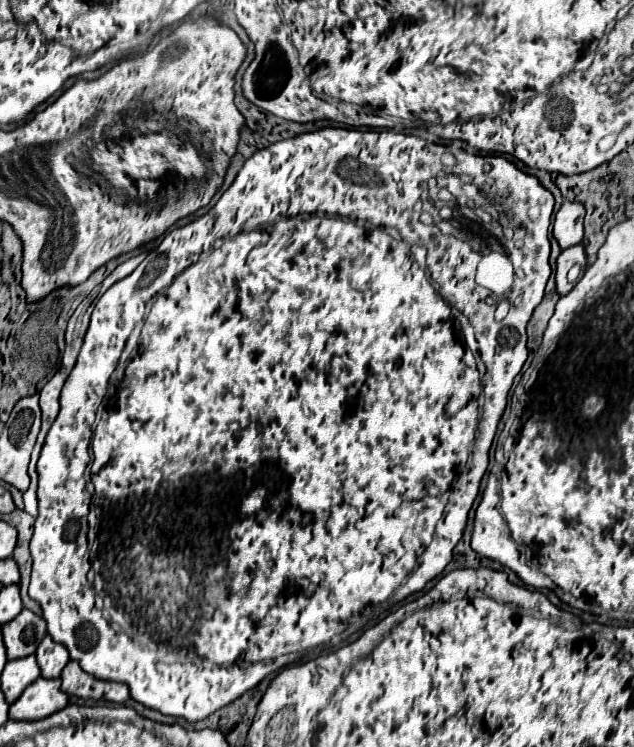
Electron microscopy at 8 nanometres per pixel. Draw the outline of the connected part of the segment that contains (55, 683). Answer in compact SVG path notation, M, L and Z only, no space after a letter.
M39 677L23 695L11 705L9 719L13 721L39 721L69 705L69 697L61 689L59 679Z

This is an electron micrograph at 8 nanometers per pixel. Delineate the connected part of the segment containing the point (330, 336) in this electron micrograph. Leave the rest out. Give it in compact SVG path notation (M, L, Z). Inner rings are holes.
M325 127L325 129L319 129L319 131L315 131L315 133L305 133L305 135L299 135L299 137L293 137L293 139L285 139L285 141L277 141L277 143L273 143L273 145L269 145L269 147L265 147L265 149L261 149L261 151L257 151L257 153L253 153L253 155L251 155L251 157L249 157L249 159L247 159L247 161L245 161L245 165L243 165L243 169L241 169L241 173L239 173L239 175L237 175L237 177L235 177L235 181L233 181L233 185L231 185L231 187L229 187L229 189L227 189L227 191L225 191L225 193L223 193L223 195L221 195L221 199L219 199L219 201L217 201L217 203L215 203L215 205L213 205L213 209L211 209L211 211L209 211L209 213L205 213L205 215L203 215L203 217L199 217L199 219L197 219L197 221L193 221L193 223L189 223L189 225L185 225L185 227L181 227L181 229L175 229L175 231L171 231L171 233L169 233L169 235L167 235L167 237L165 237L165 239L163 239L163 241L161 241L161 243L159 243L159 247L157 247L157 249L155 249L155 251L151 251L151 253L149 253L149 257L147 257L147 259L145 259L145 261L143 261L143 263L141 263L141 265L139 265L139 267L137 267L137 269L135 269L135 271L133 271L133 273L131 273L131 275L129 275L129 277L125 277L125 279L123 279L123 281L119 281L119 283L115 283L115 285L113 285L113 287L111 287L111 289L107 289L107 291L105 291L105 295L103 295L103 297L101 297L101 299L99 299L99 301L97 301L97 305L95 305L95 309L93 309L93 315L91 315L91 325L89 325L89 329L87 329L87 335L85 335L85 341L83 341L83 347L81 347L81 351L79 351L79 357L77 357L77 363L75 363L75 367L73 367L73 371L71 371L71 375L69 375L69 377L67 377L67 381L65 381L65 385L63 385L63 391L61 391L61 411L59 411L59 415L57 415L57 419L55 419L55 423L53 423L53 427L51 427L51 429L49 429L49 433L47 433L47 439L45 439L45 445L43 445L43 451L41 451L41 457L39 457L39 461L37 461L37 471L39 471L39 491L37 491L37 497L39 497L39 517L37 517L37 521L35 521L35 533L33 533L33 539L31 539L31 557L33 557L33 571L31 571L31 585L29 585L29 597L31 597L31 599L35 599L35 601L37 601L37 603L39 603L39 605L41 605L41 611L43 611L43 619L45 619L45 623L47 623L47 633L49 633L49 635L51 635L51 637L53 637L53 641L57 641L57 643L61 643L61 645L65 645L65 647L67 647L67 651L69 651L69 655L71 655L71 659L73 659L73 661L77 661L77 663L79 663L79 665L81 665L81 669L83 669L83 671L87 671L87 673L91 673L91 675L95 675L95 677L99 677L99 679L107 679L107 681L119 681L119 683L125 683L125 685L127 685L127 687L129 687L129 695L131 695L131 699L133 699L133 701L137 701L137 703L141 703L141 705L145 705L145 707L149 707L149 709L155 709L155 711L159 711L159 713L161 713L161 715L171 715L171 717L181 717L181 719L185 719L185 721L189 721L189 723L197 723L197 721L201 721L201 719L205 719L205 717L209 717L209 715L211 715L211 713L215 713L215 711L217 711L217 709L221 709L221 707L225 707L225 705L229 705L229 703L231 703L231 701L235 701L235 699L237 699L237 697L241 697L241 695L243 695L243 693L245 693L245 691L249 691L249 689L253 689L253 687L255 687L255 685L257 685L257 683L259 683L259 681L261 681L261 679L265 679L265 677L267 677L267 675L271 675L271 673L275 673L275 671L277 671L277 669L279 669L279 667L285 667L285 665L287 665L287 663L289 663L289 659L287 659L287 657L281 657L281 655L289 655L289 653L301 653L301 651L305 651L305 649L311 649L311 647L317 647L317 645L321 645L321 643L327 643L327 641L331 641L331 639L333 639L333 637L335 637L335 635L339 635L339 633L343 633L343 631L345 631L345 629L347 629L347 625L353 625L353 623L357 623L357 619L359 619L359 615L361 615L361 613L365 613L365 611L367 611L367 609L371 609L371 607L375 607L375 605L379 605L379 603L382 603L382 604L383 604L383 601L386 601L386 602L385 602L385 603L384 603L384 604L383 604L383 606L382 606L382 607L387 607L387 602L388 602L388 601L387 601L387 599L389 599L389 597L391 597L391 595L393 595L393 593L394 593L394 595L393 595L393 598L394 598L394 599L395 599L395 601L396 601L396 602L400 602L400 601L402 601L402 600L404 600L404 599L405 599L405 597L407 597L407 595L411 595L411 593L417 593L417 591L421 591L421 589L423 589L423 587L425 587L425 585L427 585L427 583L429 583L429 581L431 581L431 579L435 579L435 577L437 577L437 575L441 575L441 573L443 573L443 569L445 569L445 567L447 567L447 565L449 565L449 561L451 561L451 557L453 557L453 549L455 549L455 545L457 545L457 543L459 543L459 539L461 539L461 535L463 535L463 529L465 529L465 523L467 523L467 515L469 515L469 511L471 511L471 507L473 507L473 501L475 501L475 497L477 497L477 493L479 493L479 483L481 483L481 477L483 477L483 473L485 473L485 469L487 469L487 465L489 465L489 447L491 447L491 441L493 441L493 437L495 437L495 433L497 433L497 427L499 427L499 421L501 421L501 415L503 415L503 411L505 411L505 405L507 405L507 393L509 393L509 389L511 389L511 383L513 383L513 379L515 379L515 377L517 377L517 375L519 375L519 371L521 371L521 367L523 367L523 363L525 363L525 361L527 361L527 358L528 358L528 349L527 349L527 340L528 340L528 337L527 337L527 331L526 331L526 328L527 328L527 324L528 324L528 322L529 322L529 321L530 321L530 319L531 319L531 318L532 318L532 315L533 315L533 311L535 311L535 307L537 307L537 305L539 305L539 303L541 303L541 299L543 299L543 291L545 291L545 285L547 285L547 279L549 279L549 275L551 275L551 267L549 267L549 251L551 251L551 247L549 247L549 231L547 231L547 229L549 229L549 221L551 221L551 213L553 213L553 195L551 195L551 193L549 193L549 191L547 191L547 189L545 189L545 187L543 187L543 185L541 185L541 183L539 183L539 181L537 181L537 177L531 177L531 175L525 175L525 173L523 173L523 171L519 171L519 169L517 169L517 167L515 167L515 165L511 165L511 163L509 163L509 161L507 161L507 159L503 159L503 157L494 157L494 156L493 156L493 155L487 155L487 156L484 156L484 155L480 155L480 154L477 154L477 153L475 153L475 152L473 152L473 151L466 151L466 150L464 150L464 149L460 149L460 148L458 148L458 151L456 151L456 152L455 152L455 151L452 151L452 149L451 149L451 150L450 150L450 152L452 152L452 153L453 153L453 155L454 155L454 157L455 157L455 159L456 159L456 164L455 164L455 166L454 166L454 167L452 167L452 168L451 168L451 169L450 169L450 174L454 174L454 175L458 175L458 176L462 176L462 175L461 175L461 173L463 173L463 176L467 176L467 177L455 177L455 179L449 179L449 171L447 171L447 165L445 165L445 163L443 163L443 155L445 155L445 153L447 153L447 149L445 149L445 147L443 147L443 146L442 146L442 145L433 145L433 143L427 143L427 141L425 141L425 139L419 139L419 137L413 137L413 135L403 135L403 133L391 133L391 131L353 131L353 129L341 129L341 127ZM485 165L489 165L489 167L491 167L491 169L489 169L489 171L487 171L487 173L485 173L485 171L484 171L484 166L485 166ZM431 177L435 177L435 179L437 179L437 181L439 181L439 185L441 185L441 187L447 187L447 189L449 189L449 191L451 191L451 193L452 193L452 194L453 194L453 197L455 197L455 199L458 199L458 204L459 204L459 209L471 209L471 208L469 208L469 206L468 206L468 202L469 202L469 201L471 201L471 199L469 199L469 198L470 198L470 196L471 196L471 197L472 197L472 194L473 194L473 196L474 196L474 194L475 194L475 195L477 195L477 192L479 192L479 193L481 193L481 195L483 195L483 201L485 201L485 203L487 203L487 207L489 207L489 209L491 209L491 211L493 211L493 213L497 213L497 215L503 215L503 219L505 219L505 223L503 223L503 225L505 225L505 227L507 227L507 229L509 229L509 231L511 231L511 237L509 237L509 239L503 239L503 247L505 247L505 249L507 249L507 255L509 255L509 259L511 259L511 261L513 261L513 265L519 265L519 267L521 267L521 269L523 269L523 273L525 273L525 277L523 277L523 279L519 279L519 278L516 278L516 279L515 279L515 281L514 281L514 289L512 289L512 295L513 295L513 293L514 293L514 298L513 298L513 296L512 296L512 299L514 299L514 302L513 302L513 304L512 304L512 306L511 306L511 309L509 309L509 313L507 313L507 317L505 317L505 319L503 319L503 321L495 321L495 317L494 317L494 314L495 314L495 309L496 309L496 305L492 305L492 306L489 306L489 305L487 305L487 304L486 304L486 302L485 302L485 298L484 298L484 299L483 299L483 297L481 297L481 287L479 287L479 285L477 285L477 283L475 283L475 269L477 269L477 263L479 263L479 261L481 261L481 253L475 253L475 251L473 251L473 249L471 249L471 247L469 247L469 245L467 245L467 243L465 243L465 241L459 241L459 239L451 239L451 237L445 237L445 235L441 235L441 231L440 231L440 229L439 229L439 228L438 228L438 227L437 227L437 226L436 226L436 225L435 225L435 224L430 224L430 225L426 225L426 224L424 224L424 223L422 223L422 222L421 222L421 221L420 221L420 219L419 219L419 218L420 218L420 214L421 214L421 213L420 213L420 212L416 212L416 211L414 211L414 209L413 209L413 206L414 206L414 204L415 204L415 202L416 202L416 201L418 201L418 200L420 200L420 199L421 199L421 195L423 195L423 193L425 193L425 191L427 191L427 181L429 181L429 179L431 179ZM235 203L237 203L237 213L235 213L235 215L227 215L227 213L229 213L229 209L233 209L233 205L235 205ZM373 225L382 225L382 226L383 226L383 227L394 227L394 228L396 228L396 229L397 229L397 230L398 230L398 231L399 231L399 233L400 233L400 236L401 236L401 238L402 238L402 239L403 239L403 240L408 240L408 239L409 239L409 238L410 238L410 239L411 239L411 237L414 237L414 235L419 235L419 236L418 236L418 239L419 239L419 241L418 241L418 243L419 243L419 244L420 244L420 245L422 245L422 246L423 246L423 247L425 247L425 248L426 248L426 250L427 250L427 253L426 253L426 251L425 251L425 250L423 250L423 249L422 249L422 250L415 250L415 251L414 251L414 252L413 252L413 247L412 247L412 257L411 257L411 251L409 251L409 245L407 245L407 243L403 243L403 241L397 241L397 239L393 239L393 237L389 237L389 235L385 235L385 233L383 233L383 231L381 231L381 229L375 229L375 227L373 227ZM161 255L163 255L163 257L165 257L165 267L163 267L163 271L161 271L161 273L159 273L159 275L157 275L157 277L155 277L155 279L153 279L153 283L149 283L149 285L147 285L147 287L141 287L141 279L143 279L143 275L145 275L145 267L147 267L147 265L149 265L149 261L151 261L151 259L153 259L153 257L161 257ZM426 255L427 255L427 271L429 271L429 275L431 275L431 279L433 279L433 283L437 283L437 289L439 289L439 293L441 293L441 295L439 295L439 293L437 293L437 291L435 291L435 289L433 289L433 287L431 287L431 283L429 283L429 281L427 281L427 279L425 279L425 273L423 273L423 271L421 271L421 269L423 269L423 270L425 270L425 269L426 269ZM443 297L445 297L445 301L449 301L449 305L451 305L451 307L455 307L455 309L459 309L459 311L461 311L461 313L460 313L460 312L458 312L458 317L456 317L456 320L457 320L457 321L455 321L455 319L453 319L453 317L451 317L451 307L449 307L449 305L447 305L447 303L445 303L445 301L443 301ZM142 325L143 325L143 327L141 327L141 333L139 333L139 341L137 341L137 345L135 345L135 349L133 349L133 353L131 353L131 355L129 355L129 359L127 359L127 363L125 363L125 371L123 371L123 381L121 381L121 373L117 373L117 375L115 375L115 377L113 377L113 387L111 387L111 389L117 389L117 397L109 397L109 401L105 401L105 395L106 395L106 392L107 392L107 389L109 389L109 385L111 385L111 375L113 375L113 371L115 371L115 369L117 369L117 363L119 363L119 357L121 357L121 353L123 353L123 349L125 349L125 343L127 343L127 339L129 339L129 335L131 335L131 333L133 333L133 329L135 329L135 327L137 327L137 326L142 326ZM481 385L483 385L483 400L480 400L480 399L479 399L479 400L478 400L478 404L479 404L479 409L477 409L477 397L479 397L479 393L481 393ZM101 403L103 403L103 407L101 407L101 419L99 419L99 423L97 423L97 427L95 427L95 429L93 429L93 431L91 431L91 428L92 428L92 427L93 427L93 424L94 424L94 422L95 422L95 415L97 415L97 409L99 409L99 405L101 405ZM482 406L483 406L483 415L481 415L481 425L479 425L479 433L477 433L477 441L475 441L475 447L473 447L473 439L475 439L475 431L477 431L477 423L479 423L479 411L480 411L480 413L481 413L481 412L482 412L482 411L481 411L481 410L482 410ZM471 449L473 449L473 457L471 457L471 459L473 459L473 461L471 461L471 463L467 463L467 467L465 467L465 470L464 470L464 471L463 471L463 472L462 472L462 473L461 473L461 476L460 476L460 477L459 477L459 479L458 479L458 481L457 481L457 483L453 483L453 481L455 481L455 479L457 479L457 475L459 475L459 469L461 469L461 467L463 467L463 465L465 465L465 461L467 461L467 457L469 457L469 453L471 453ZM85 469L89 469L89 475L91 475L91 489L87 489L87 479L85 479Z

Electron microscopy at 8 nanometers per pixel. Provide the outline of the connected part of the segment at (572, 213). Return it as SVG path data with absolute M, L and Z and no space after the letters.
M565 201L555 215L553 223L553 237L557 239L561 251L573 245L579 245L583 239L583 217L585 207L581 203Z

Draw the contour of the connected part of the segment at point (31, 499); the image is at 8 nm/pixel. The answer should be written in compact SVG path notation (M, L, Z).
M33 479L31 489L23 495L23 499L25 499L25 511L27 511L29 515L35 515L35 513L37 513L37 497L35 497L35 487L37 487L37 483L35 483L35 479Z

